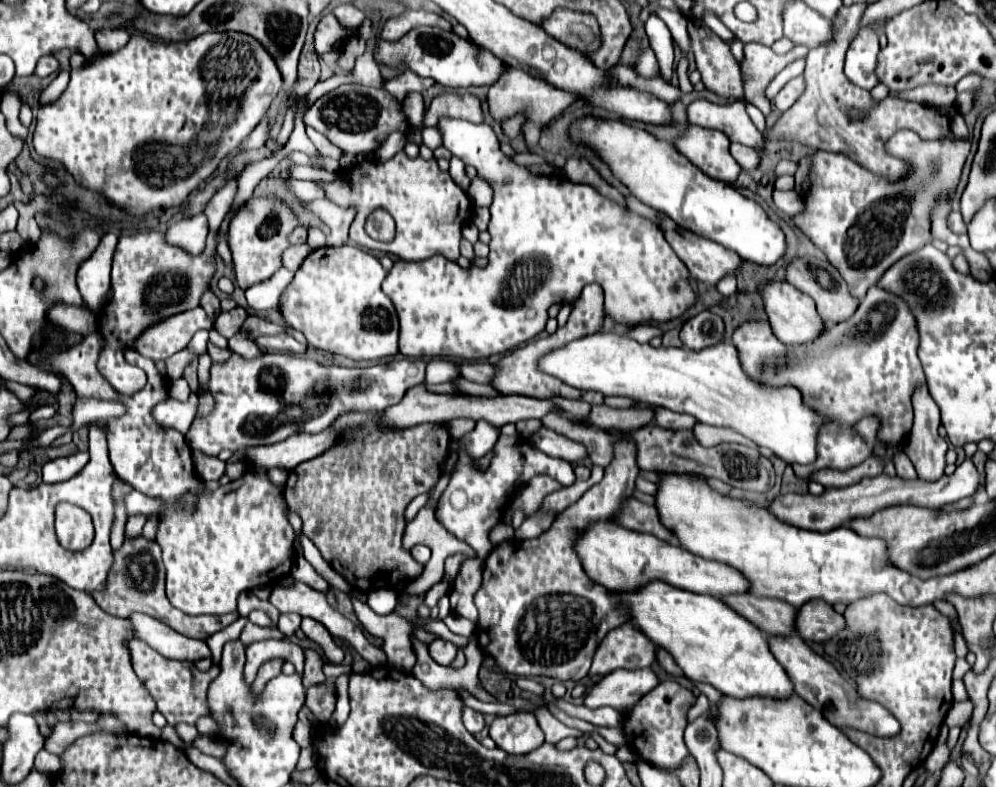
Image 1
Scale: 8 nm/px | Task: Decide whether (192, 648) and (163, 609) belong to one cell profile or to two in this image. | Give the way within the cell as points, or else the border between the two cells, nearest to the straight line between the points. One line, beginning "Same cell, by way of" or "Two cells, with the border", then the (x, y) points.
Two cells, with the border (127, 618), (135, 612), (147, 613), (186, 637), (205, 641)

